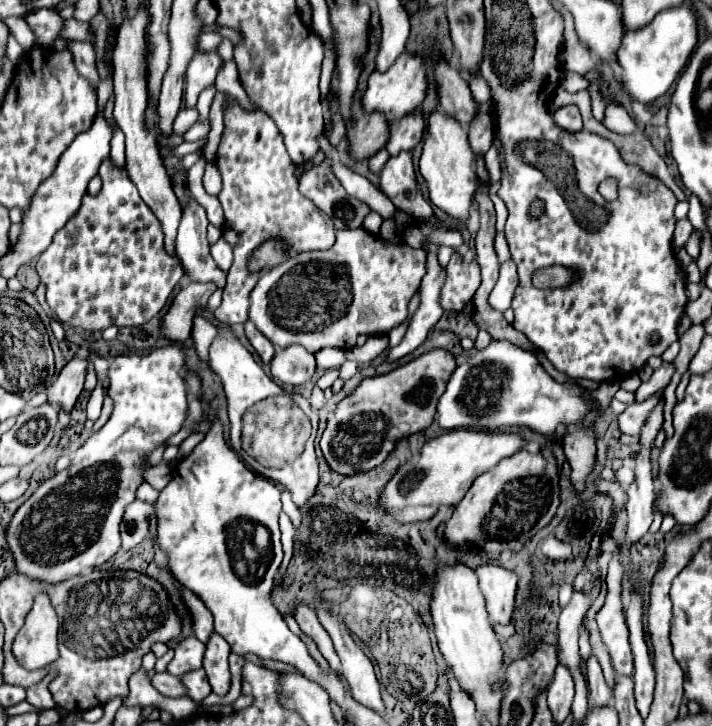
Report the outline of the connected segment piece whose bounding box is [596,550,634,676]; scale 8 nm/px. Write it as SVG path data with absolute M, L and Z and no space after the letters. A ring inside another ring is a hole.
M618 550L612 552L612 562L608 566L608 594L602 610L596 614L598 630L602 634L602 642L608 648L612 666L616 676L632 676L632 650L628 644L628 628L624 622L622 612L622 598L620 598L620 580L624 576L622 554Z

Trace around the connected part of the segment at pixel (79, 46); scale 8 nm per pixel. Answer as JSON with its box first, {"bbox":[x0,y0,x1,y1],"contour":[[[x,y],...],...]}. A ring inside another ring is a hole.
{"bbox":[68,40,100,88],"contour":[[[70,40],[68,42],[68,50],[72,54],[72,62],[78,68],[78,74],[84,76],[86,80],[90,80],[94,84],[94,88],[98,88],[100,78],[98,78],[98,70],[96,70],[96,58],[94,58],[94,48],[90,42],[78,42],[78,40]]]}

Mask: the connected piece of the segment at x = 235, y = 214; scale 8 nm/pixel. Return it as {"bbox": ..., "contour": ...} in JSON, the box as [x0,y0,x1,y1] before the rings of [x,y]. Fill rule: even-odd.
{"bbox":[214,102,336,326],"contour":[[[236,102],[226,106],[224,134],[218,146],[216,164],[222,176],[218,200],[226,218],[222,236],[234,248],[234,264],[226,278],[222,304],[214,314],[220,322],[234,326],[248,320],[250,292],[260,278],[260,272],[250,274],[248,258],[264,240],[280,238],[290,254],[298,254],[306,250],[326,250],[336,242],[336,238],[330,216],[298,192],[298,178],[294,174],[296,166],[286,152],[282,134],[278,132],[274,120],[270,120],[270,116],[262,110],[246,112]]]}

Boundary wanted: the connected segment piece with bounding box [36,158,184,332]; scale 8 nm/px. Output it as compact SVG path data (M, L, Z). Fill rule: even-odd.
M110 158L100 164L98 176L102 178L102 188L96 196L86 194L82 198L80 210L66 222L62 230L54 234L52 244L40 254L36 272L46 286L46 302L58 316L62 324L82 330L106 330L108 326L140 326L152 320L168 302L172 290L184 276L178 258L170 256L164 248L162 222L146 208L144 200L138 196L126 170L116 168Z

